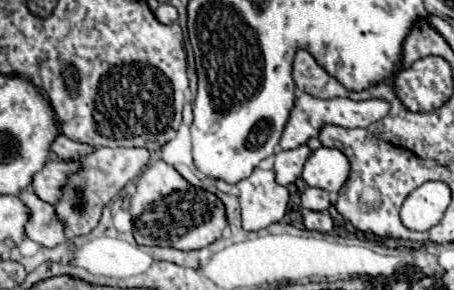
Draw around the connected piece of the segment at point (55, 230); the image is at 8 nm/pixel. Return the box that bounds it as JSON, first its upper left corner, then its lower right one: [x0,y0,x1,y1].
[19,188,65,248]

